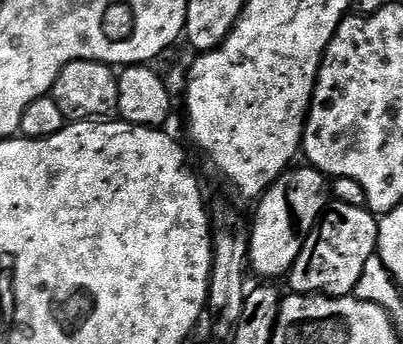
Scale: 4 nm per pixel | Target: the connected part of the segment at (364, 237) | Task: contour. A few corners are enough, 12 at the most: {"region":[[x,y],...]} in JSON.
{"region":[[328,202],[291,267],[296,295],[351,295],[379,219]]}

